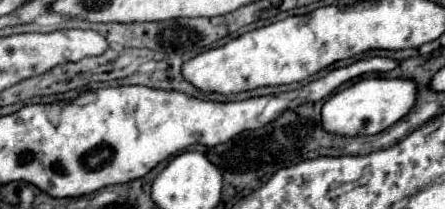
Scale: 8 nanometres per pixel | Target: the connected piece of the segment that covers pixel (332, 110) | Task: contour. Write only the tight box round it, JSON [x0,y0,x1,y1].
[322,79,416,137]

